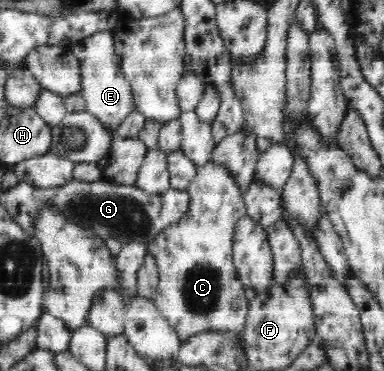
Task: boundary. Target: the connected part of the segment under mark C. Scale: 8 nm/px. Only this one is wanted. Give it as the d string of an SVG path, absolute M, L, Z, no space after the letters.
M209 161L207 164L198 166L196 176L191 180L191 183L187 186L187 191L189 194L189 207L188 212L185 212L185 215L174 223L174 226L168 226L164 228L160 234L154 236L154 240L151 243L146 245L147 254L150 254L154 257L156 261L158 270L159 270L159 282L157 286L157 296L153 299L158 311L160 314L167 320L169 326L173 328L173 331L177 334L181 342L186 342L190 336L194 334L200 334L200 332L214 332L214 330L225 330L229 336L232 336L232 339L242 340L243 345L243 333L244 328L246 328L246 320L249 310L249 301L246 299L244 294L245 286L244 283L238 282L238 274L236 274L236 267L233 263L232 252L233 252L233 236L235 232L236 223L239 222L241 218L247 216L246 203L243 199L244 194L241 193L239 186L236 184L235 178L220 165L212 163Z

